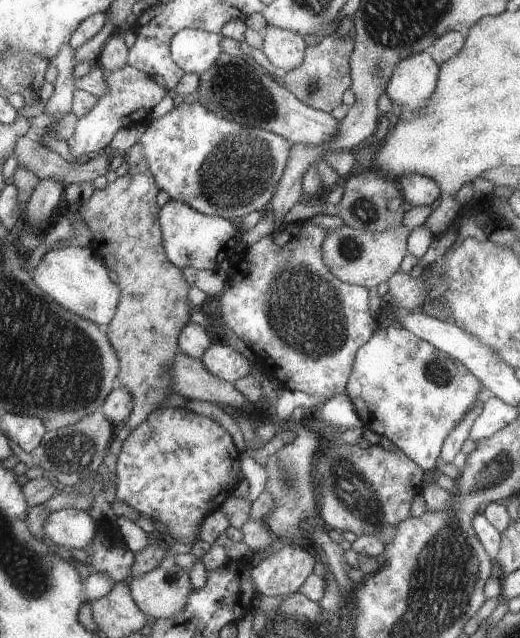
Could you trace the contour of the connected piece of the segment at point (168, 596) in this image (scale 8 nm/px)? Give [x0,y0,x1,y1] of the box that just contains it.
[131,557,191,619]

